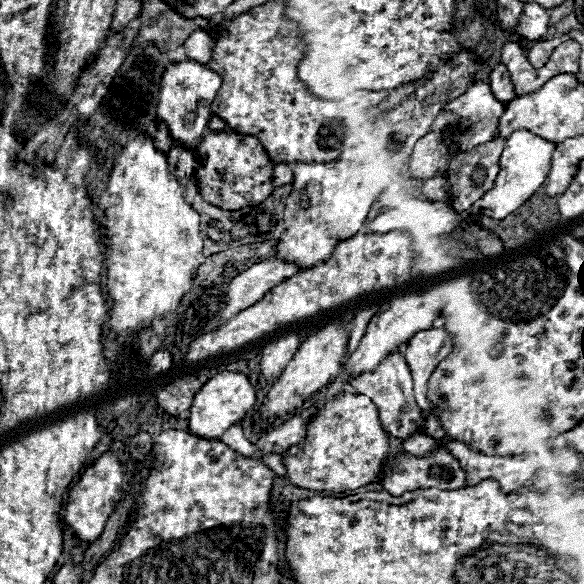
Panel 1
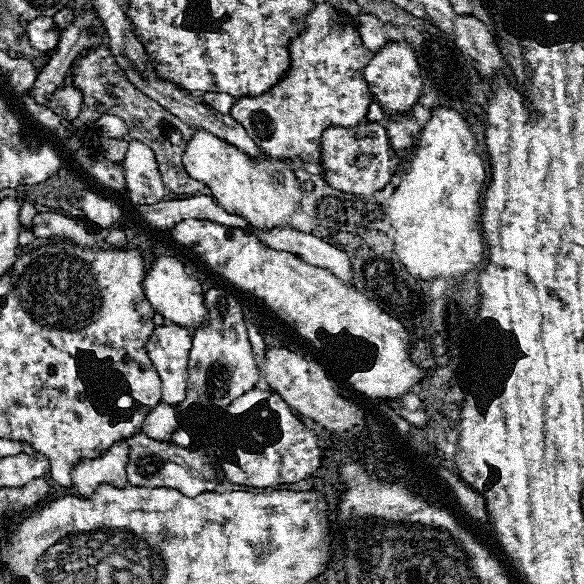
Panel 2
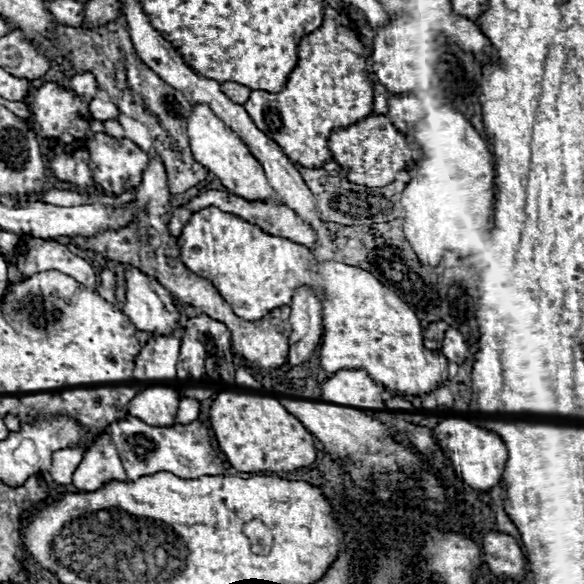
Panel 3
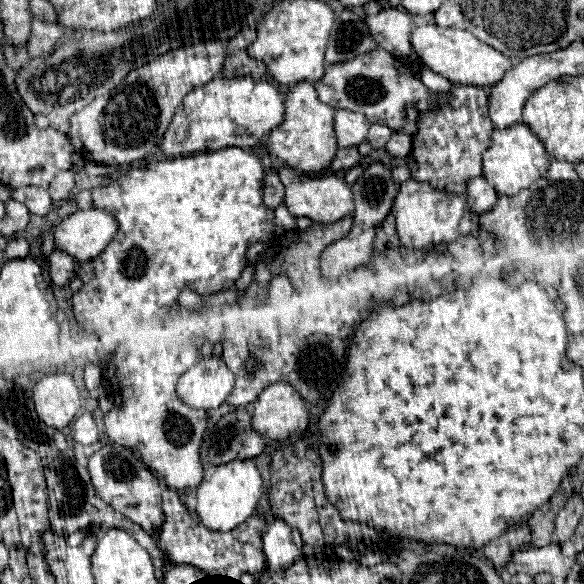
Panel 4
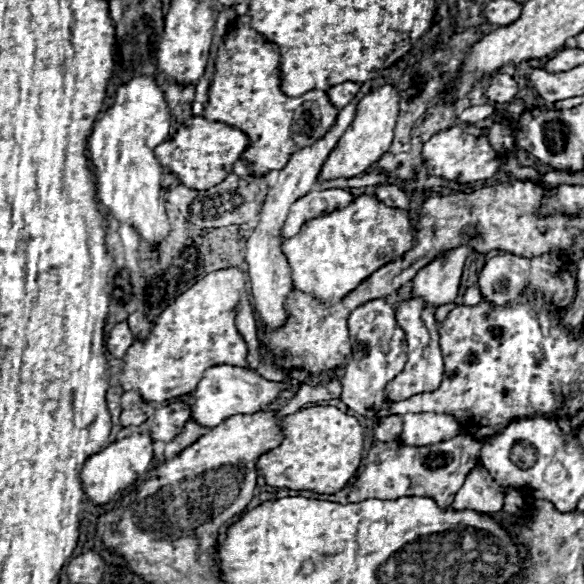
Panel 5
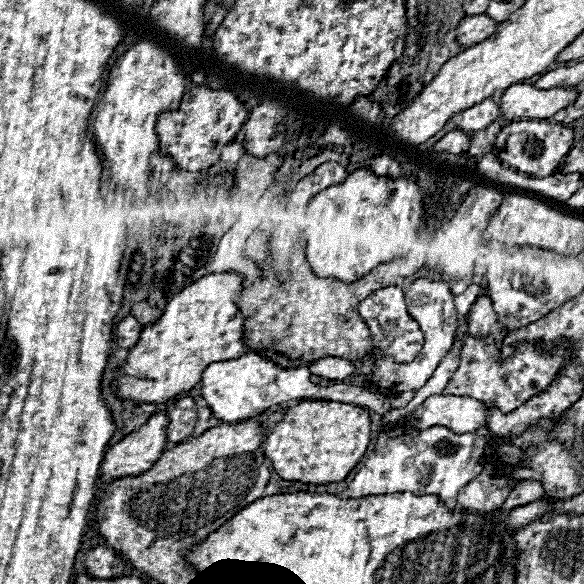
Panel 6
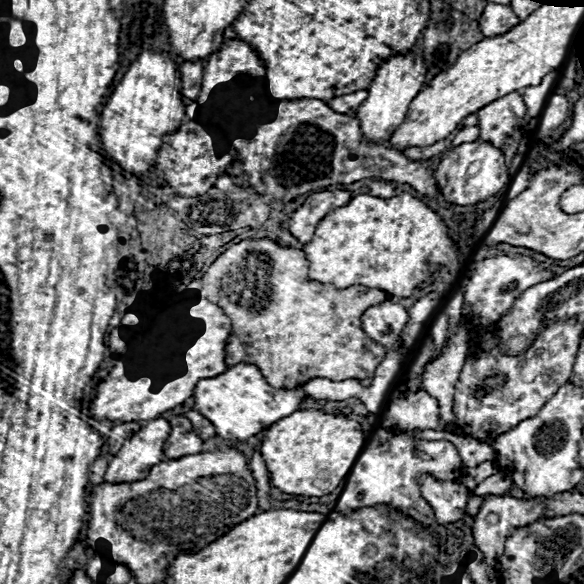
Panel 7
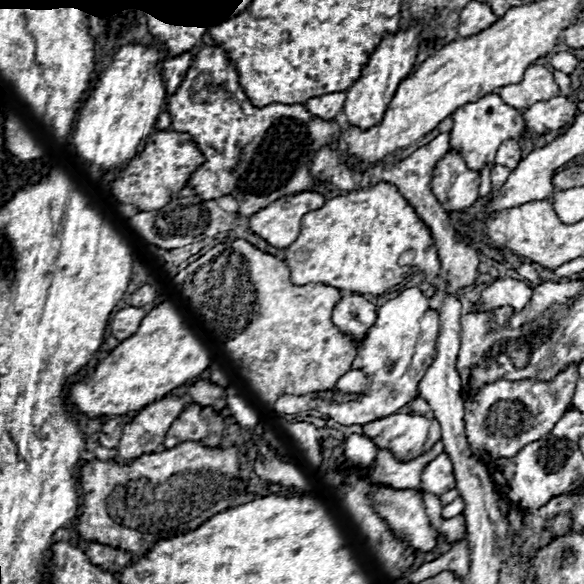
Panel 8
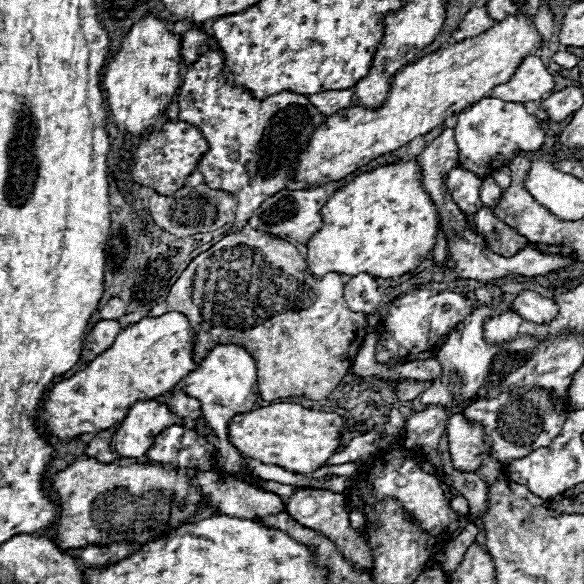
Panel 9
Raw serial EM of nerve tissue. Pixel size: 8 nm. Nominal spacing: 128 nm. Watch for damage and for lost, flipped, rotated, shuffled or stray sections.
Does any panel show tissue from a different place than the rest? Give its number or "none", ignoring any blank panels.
4

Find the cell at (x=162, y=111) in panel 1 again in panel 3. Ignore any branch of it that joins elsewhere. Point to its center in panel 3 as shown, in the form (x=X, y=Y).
(x=396, y=57)

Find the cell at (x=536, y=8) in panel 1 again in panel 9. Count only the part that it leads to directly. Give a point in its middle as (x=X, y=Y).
(x=478, y=21)

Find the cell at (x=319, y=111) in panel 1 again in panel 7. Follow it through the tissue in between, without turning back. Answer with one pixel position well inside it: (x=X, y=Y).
(x=286, y=148)

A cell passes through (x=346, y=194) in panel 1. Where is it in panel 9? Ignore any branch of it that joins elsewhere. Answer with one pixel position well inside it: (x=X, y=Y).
(x=418, y=24)

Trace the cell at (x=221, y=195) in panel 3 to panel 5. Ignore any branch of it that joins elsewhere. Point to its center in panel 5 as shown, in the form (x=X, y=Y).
(x=318, y=203)

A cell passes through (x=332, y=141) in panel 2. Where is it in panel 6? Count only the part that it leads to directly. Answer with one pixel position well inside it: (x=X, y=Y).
(x=197, y=131)

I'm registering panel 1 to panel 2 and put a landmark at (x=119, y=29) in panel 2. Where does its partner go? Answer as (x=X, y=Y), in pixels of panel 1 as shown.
(x=453, y=19)

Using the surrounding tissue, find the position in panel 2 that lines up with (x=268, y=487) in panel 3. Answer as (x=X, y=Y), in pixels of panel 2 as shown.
(x=279, y=499)

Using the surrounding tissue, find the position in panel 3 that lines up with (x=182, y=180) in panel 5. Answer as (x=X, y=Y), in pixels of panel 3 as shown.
(x=399, y=181)

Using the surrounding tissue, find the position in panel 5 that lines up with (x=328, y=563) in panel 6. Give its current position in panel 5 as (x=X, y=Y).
(x=316, y=571)

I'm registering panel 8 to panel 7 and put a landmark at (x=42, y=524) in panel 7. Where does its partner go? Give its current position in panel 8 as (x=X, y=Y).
(x=43, y=512)

